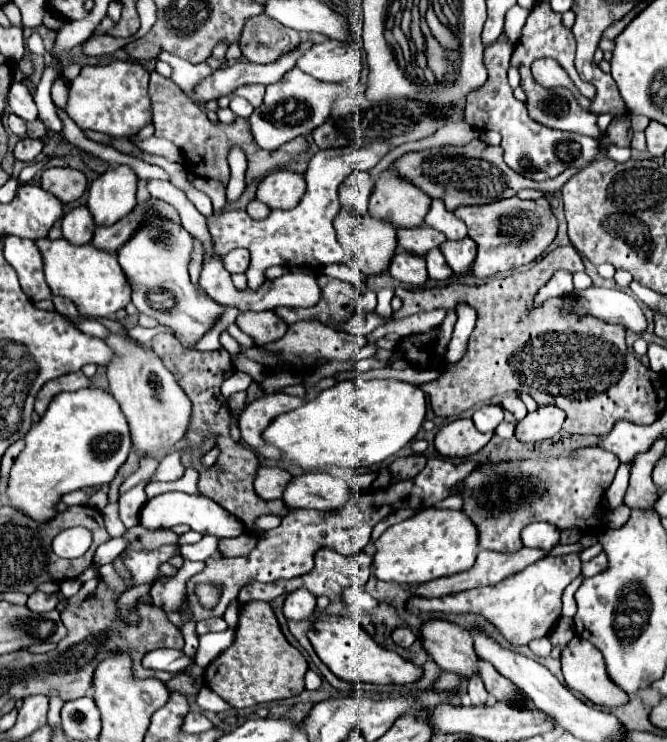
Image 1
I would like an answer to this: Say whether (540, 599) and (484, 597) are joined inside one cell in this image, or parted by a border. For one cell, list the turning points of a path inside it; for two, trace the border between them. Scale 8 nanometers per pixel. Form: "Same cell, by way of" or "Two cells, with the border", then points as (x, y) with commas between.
Same cell, by way of (534, 608)

